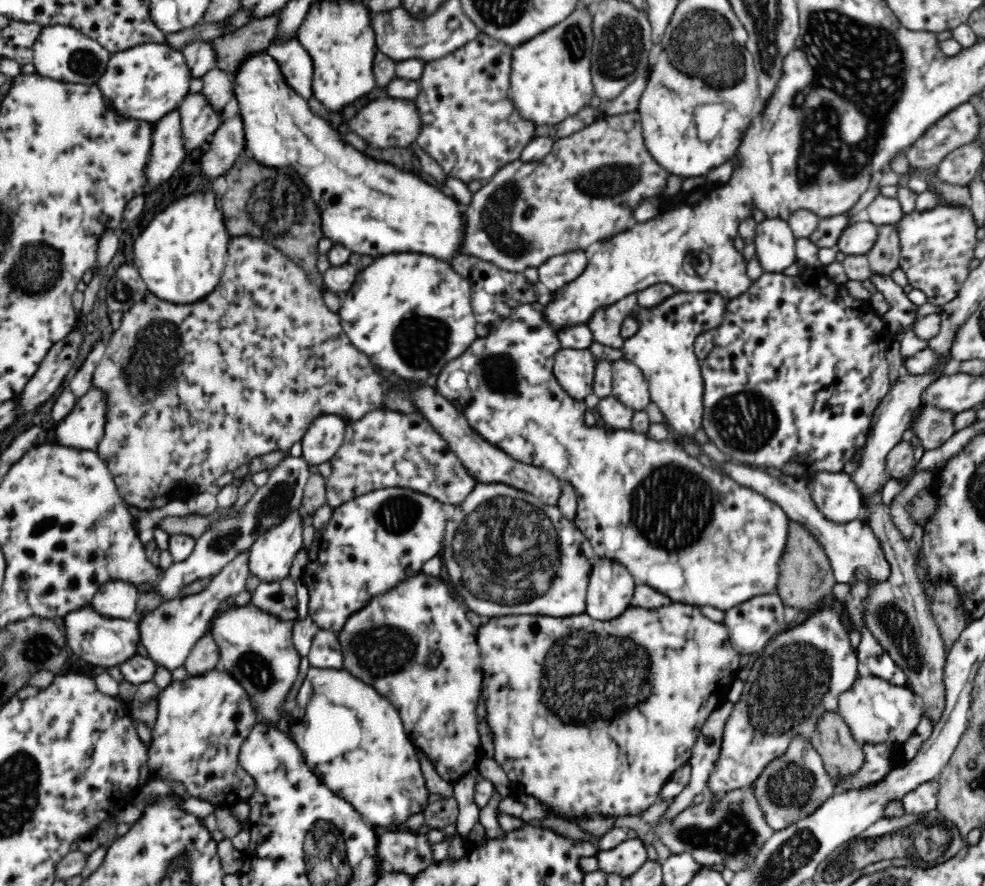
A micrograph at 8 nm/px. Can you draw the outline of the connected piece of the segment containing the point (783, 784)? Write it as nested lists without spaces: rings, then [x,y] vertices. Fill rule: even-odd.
[[[800,737],[792,739],[785,755],[766,766],[752,787],[767,824],[775,831],[785,829],[796,824],[800,818],[810,816],[837,791],[824,770],[824,763],[818,751],[812,747],[811,741],[802,741]]]

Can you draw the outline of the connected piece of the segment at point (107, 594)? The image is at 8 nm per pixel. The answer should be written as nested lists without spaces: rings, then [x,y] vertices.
[[[108,581],[92,597],[92,609],[100,615],[119,619],[136,619],[138,590],[132,583]]]

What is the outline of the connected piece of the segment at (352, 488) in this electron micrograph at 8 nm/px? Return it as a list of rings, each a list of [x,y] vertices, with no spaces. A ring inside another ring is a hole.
[[[374,410],[358,422],[349,424],[345,429],[344,443],[337,454],[330,460],[332,468],[330,477],[326,479],[326,502],[332,509],[342,502],[352,500],[356,496],[368,494],[370,490],[401,487],[428,494],[440,502],[458,505],[472,489],[477,486],[472,476],[464,469],[462,461],[449,448],[445,439],[434,429],[434,426],[416,414],[403,414],[398,411]]]

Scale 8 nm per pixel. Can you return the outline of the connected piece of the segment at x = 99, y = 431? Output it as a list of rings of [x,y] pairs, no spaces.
[[[86,392],[74,410],[51,429],[49,439],[59,446],[96,451],[104,435],[104,410],[106,404],[102,392]]]

